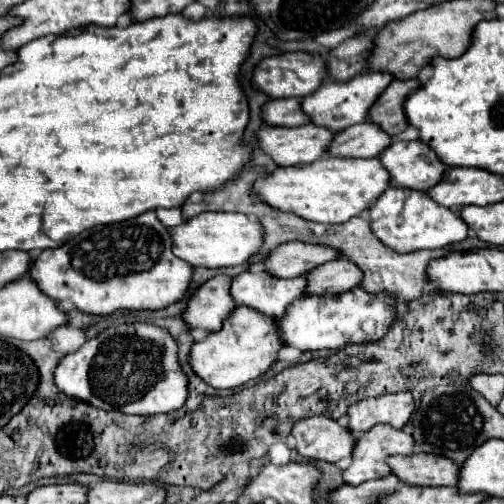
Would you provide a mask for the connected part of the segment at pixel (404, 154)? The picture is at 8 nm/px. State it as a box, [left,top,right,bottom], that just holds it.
[380,142,446,190]

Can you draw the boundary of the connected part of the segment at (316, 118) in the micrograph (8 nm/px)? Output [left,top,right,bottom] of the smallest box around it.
[302,72,392,132]

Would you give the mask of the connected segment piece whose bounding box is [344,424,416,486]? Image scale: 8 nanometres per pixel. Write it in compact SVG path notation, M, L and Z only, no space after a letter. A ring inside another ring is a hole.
M378 424L358 438L354 446L354 460L344 470L346 484L362 484L366 480L386 478L392 470L386 458L394 454L414 454L416 442L404 430L396 430L388 424Z

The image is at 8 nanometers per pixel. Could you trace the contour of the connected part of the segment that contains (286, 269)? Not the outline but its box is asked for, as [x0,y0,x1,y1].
[264,242,336,278]

